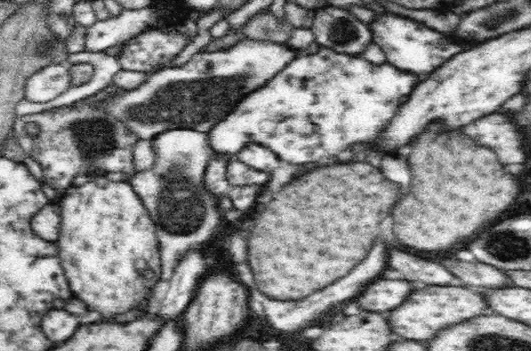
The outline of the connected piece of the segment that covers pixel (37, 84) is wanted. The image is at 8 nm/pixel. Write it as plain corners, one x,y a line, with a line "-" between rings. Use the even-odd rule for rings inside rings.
66,60
46,66
31,76
26,82
24,98
31,102
49,102
63,94
72,86
71,73

